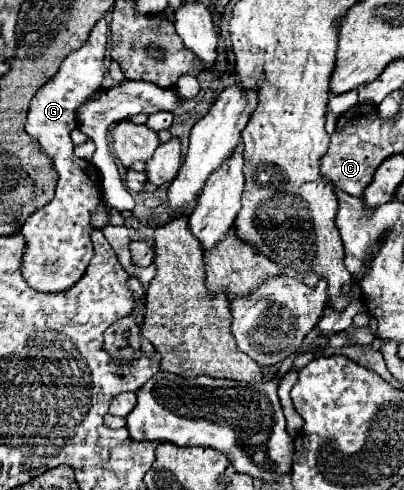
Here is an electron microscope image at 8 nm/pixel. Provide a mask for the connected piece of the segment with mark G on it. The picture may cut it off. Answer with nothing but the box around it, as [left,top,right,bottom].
[21,19,125,293]

